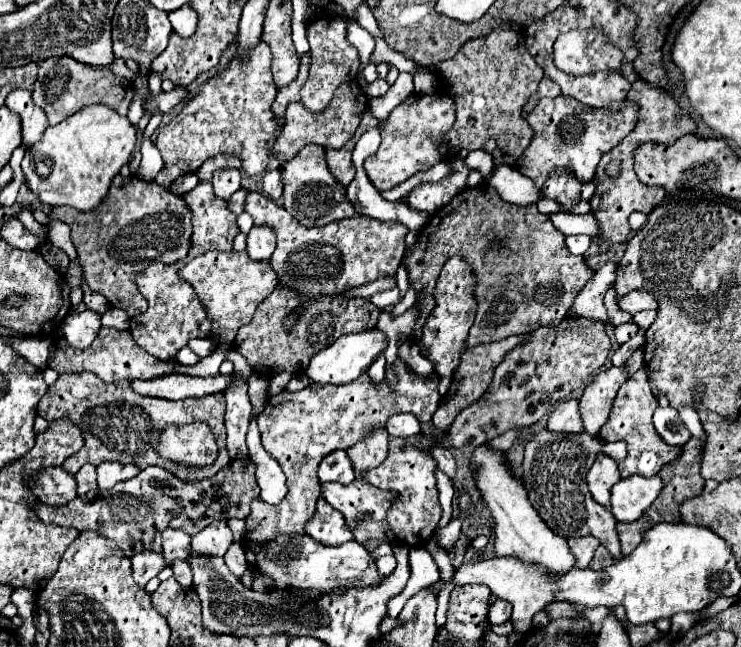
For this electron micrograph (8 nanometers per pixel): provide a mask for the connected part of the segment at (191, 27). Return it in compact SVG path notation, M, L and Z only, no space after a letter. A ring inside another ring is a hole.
M186 4L176 12L168 12L172 29L182 38L189 38L196 31L196 12Z

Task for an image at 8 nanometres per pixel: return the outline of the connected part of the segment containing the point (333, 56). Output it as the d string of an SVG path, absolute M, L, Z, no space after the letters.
M326 10L318 12L312 20L308 20L308 40L312 48L312 64L310 64L308 82L300 90L300 96L304 108L308 108L310 112L324 112L324 108L330 104L334 96L334 90L340 84L356 78L360 58L356 48L346 40L344 20L340 20L336 14L330 14Z

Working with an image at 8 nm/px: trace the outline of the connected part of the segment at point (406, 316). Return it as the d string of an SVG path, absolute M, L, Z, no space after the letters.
M416 302L414 306L410 306L410 308L408 308L404 314L400 314L400 316L394 316L392 312L386 312L386 310L380 314L376 328L380 328L380 332L384 332L384 334L388 336L388 348L386 348L386 352L384 352L388 364L390 364L392 358L396 358L396 354L398 354L398 342L400 342L400 338L402 338L402 336L404 336L404 338L410 338L410 336L412 336L412 328L416 326L418 312L420 312L420 308L418 308L418 302Z

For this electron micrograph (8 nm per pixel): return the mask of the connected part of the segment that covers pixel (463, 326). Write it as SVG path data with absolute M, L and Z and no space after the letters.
M456 256L456 266L452 266L450 260L444 264L438 276L436 288L434 288L434 300L436 300L436 306L430 312L422 328L420 342L424 346L424 356L436 364L436 374L450 378L452 372L460 364L460 356L464 352L468 330L474 324L474 316L476 316L474 278L472 278L472 270L466 264L466 260L460 260L460 256Z

